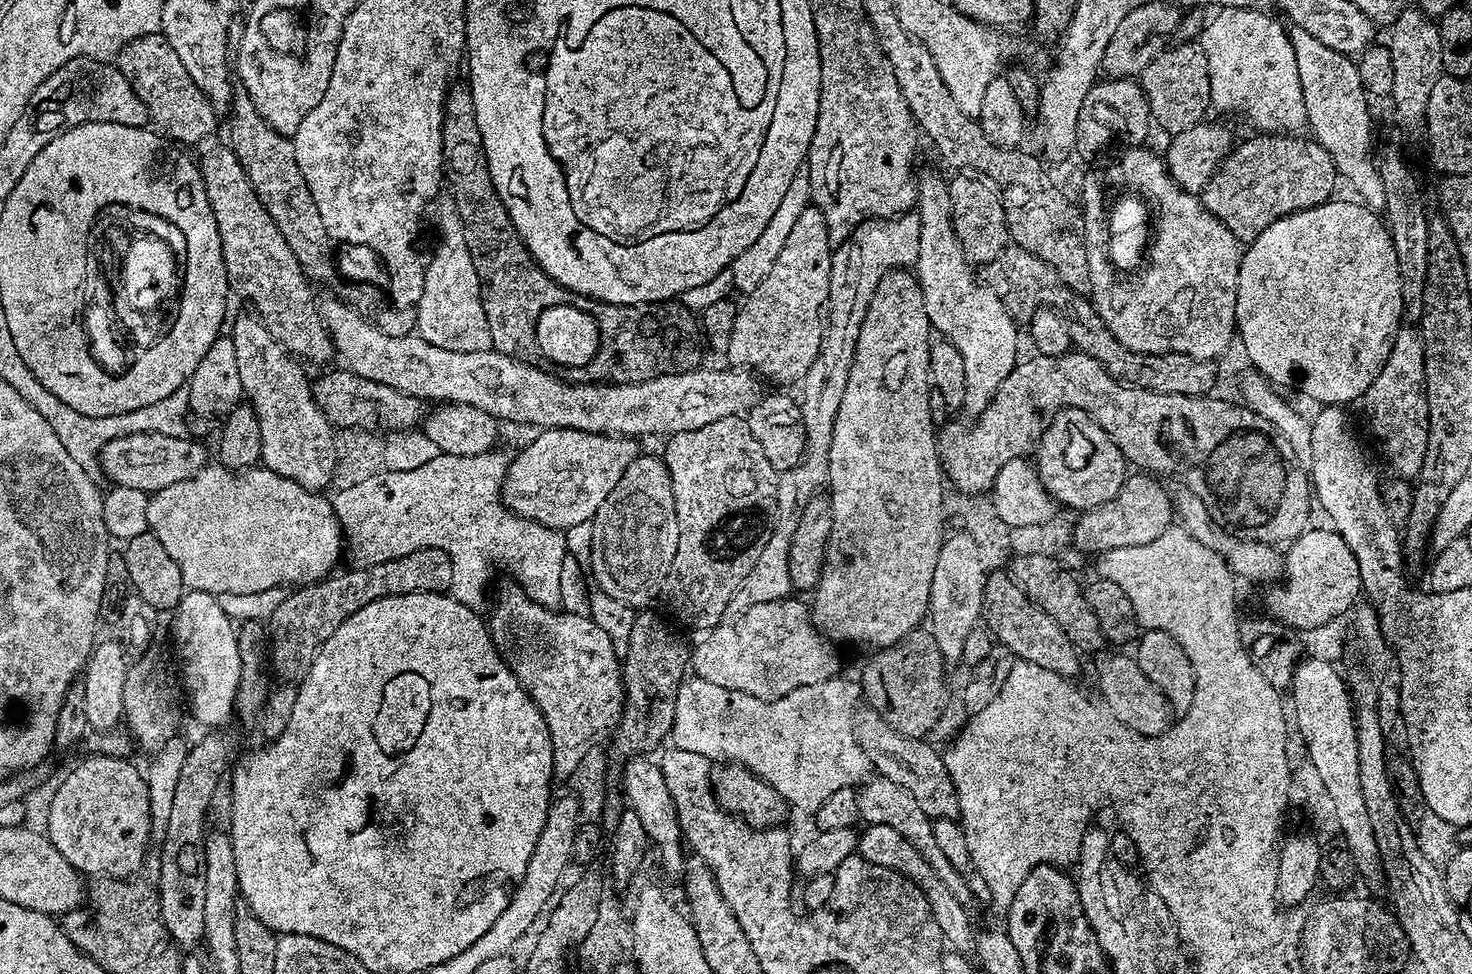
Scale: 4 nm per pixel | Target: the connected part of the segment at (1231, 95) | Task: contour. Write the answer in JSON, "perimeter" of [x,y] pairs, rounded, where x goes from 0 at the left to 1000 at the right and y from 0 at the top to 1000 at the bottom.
{"perimeter":[[[832,8],[827,11],[827,16],[825,15],[820,22],[817,29],[817,33],[814,38],[814,44],[816,51],[819,55],[819,64],[822,72],[822,97],[823,98],[823,110],[824,112],[829,111],[832,115],[840,115],[842,119],[846,119],[849,126],[851,127],[851,132],[855,133],[859,138],[875,138],[878,133],[883,133],[887,130],[889,118],[887,117],[887,109],[885,101],[885,84],[882,84],[882,64],[879,60],[879,47],[876,30],[869,20],[866,21],[864,16],[861,16],[860,13],[856,12],[853,8]]]}

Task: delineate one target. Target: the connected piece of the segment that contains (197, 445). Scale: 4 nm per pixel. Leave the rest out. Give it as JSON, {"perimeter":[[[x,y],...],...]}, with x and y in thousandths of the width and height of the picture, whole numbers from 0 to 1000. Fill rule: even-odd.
{"perimeter":[[[97,444],[81,448],[72,454],[72,458],[69,462],[67,469],[68,484],[71,490],[73,488],[78,499],[89,499],[90,503],[103,507],[113,503],[113,499],[118,499],[118,495],[124,495],[135,487],[135,483],[137,483],[143,472],[143,464],[141,468],[139,459],[137,453],[130,451],[127,447],[115,450],[113,446]]]}

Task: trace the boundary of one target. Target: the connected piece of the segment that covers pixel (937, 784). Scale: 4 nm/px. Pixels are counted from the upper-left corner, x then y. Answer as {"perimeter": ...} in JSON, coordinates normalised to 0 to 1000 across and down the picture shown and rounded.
{"perimeter":[[[588,726],[586,730],[587,739],[582,738],[579,742],[579,752],[586,766],[594,796],[601,797],[607,803],[607,807],[613,807],[613,811],[618,811],[624,828],[626,828],[626,832],[629,832],[634,843],[650,841],[652,837],[652,824],[647,797],[641,785],[641,775],[638,771],[635,772],[630,764],[630,759],[610,754],[610,749],[605,746],[593,727]]]}

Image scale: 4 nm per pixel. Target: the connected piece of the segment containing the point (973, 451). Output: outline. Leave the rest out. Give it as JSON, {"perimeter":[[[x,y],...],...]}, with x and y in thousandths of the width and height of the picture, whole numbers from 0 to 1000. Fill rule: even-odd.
{"perimeter":[[[726,359],[722,361],[720,366],[705,366],[700,369],[700,372],[691,373],[690,379],[685,385],[683,392],[681,392],[681,396],[678,396],[678,400],[675,405],[675,409],[673,413],[673,417],[670,417],[670,421],[666,427],[662,428],[660,432],[660,439],[654,439],[654,436],[649,433],[645,433],[641,438],[638,440],[636,449],[636,465],[639,468],[640,485],[642,490],[653,505],[653,510],[658,509],[668,509],[673,506],[674,496],[675,491],[678,491],[678,483],[681,483],[681,478],[683,478],[683,474],[692,472],[698,469],[699,465],[706,456],[708,446],[711,441],[713,428],[721,422],[723,419],[732,419],[739,424],[746,437],[749,437],[750,445],[755,450],[760,458],[760,462],[764,467],[764,473],[767,477],[771,478],[772,482],[779,483],[783,487],[788,487],[785,485],[799,485],[802,484],[801,492],[808,503],[811,503],[811,507],[814,507],[814,511],[817,511],[817,515],[819,520],[819,524],[822,524],[823,534],[828,542],[832,542],[837,550],[840,550],[844,554],[855,554],[861,559],[869,560],[870,553],[872,552],[872,546],[878,546],[877,548],[882,548],[889,541],[889,525],[893,522],[893,507],[890,502],[890,489],[888,484],[885,482],[884,473],[881,472],[879,462],[876,458],[876,454],[874,454],[874,450],[869,444],[863,433],[860,433],[860,429],[857,429],[857,425],[852,425],[852,421],[846,419],[844,414],[839,413],[836,415],[834,411],[823,411],[821,407],[804,407],[803,405],[789,405],[789,402],[782,402],[781,400],[776,400],[775,398],[767,398],[766,394],[760,394],[756,386],[753,385],[749,376],[746,372],[743,372],[743,368],[740,368],[737,361],[733,359]]]}

